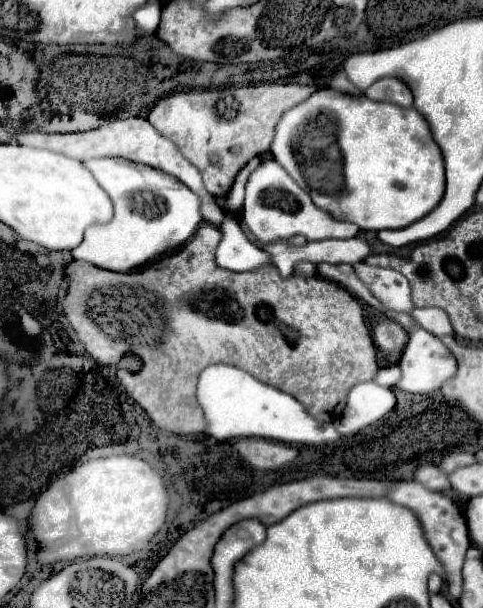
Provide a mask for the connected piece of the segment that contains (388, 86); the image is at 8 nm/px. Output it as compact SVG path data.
M383 78L377 80L373 86L369 86L369 90L365 90L365 96L377 102L391 102L403 108L411 108L413 106L413 94L411 90L397 78Z

